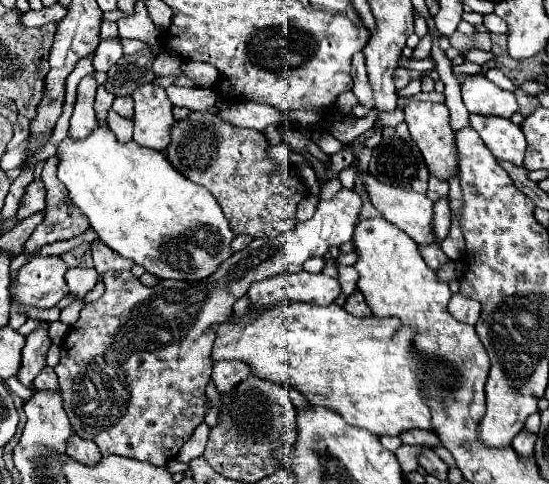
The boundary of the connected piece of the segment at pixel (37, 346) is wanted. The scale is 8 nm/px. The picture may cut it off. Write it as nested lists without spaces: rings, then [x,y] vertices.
[[[41,321],[39,327],[25,337],[23,365],[21,365],[21,375],[19,375],[19,381],[25,387],[31,387],[33,379],[47,365],[45,363],[45,355],[47,355],[47,349],[51,347],[51,339],[49,339],[47,331],[49,331],[49,323]]]

